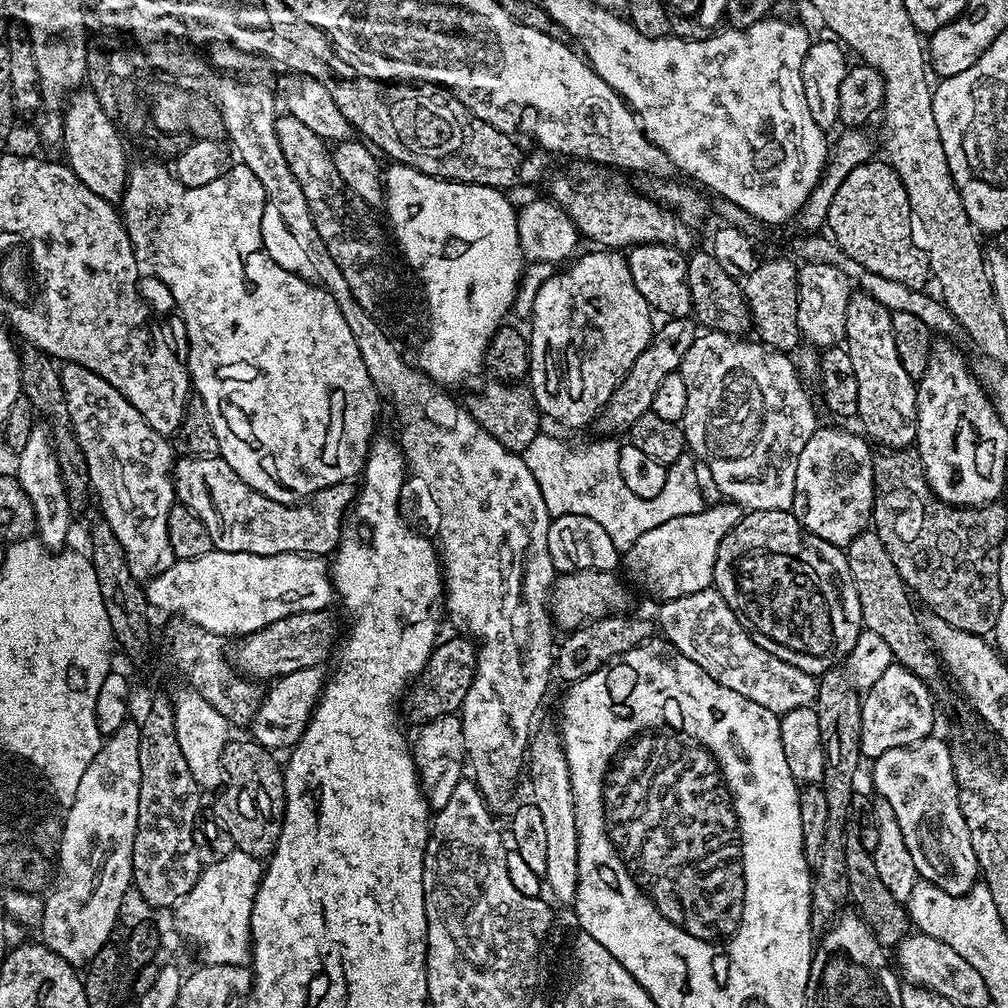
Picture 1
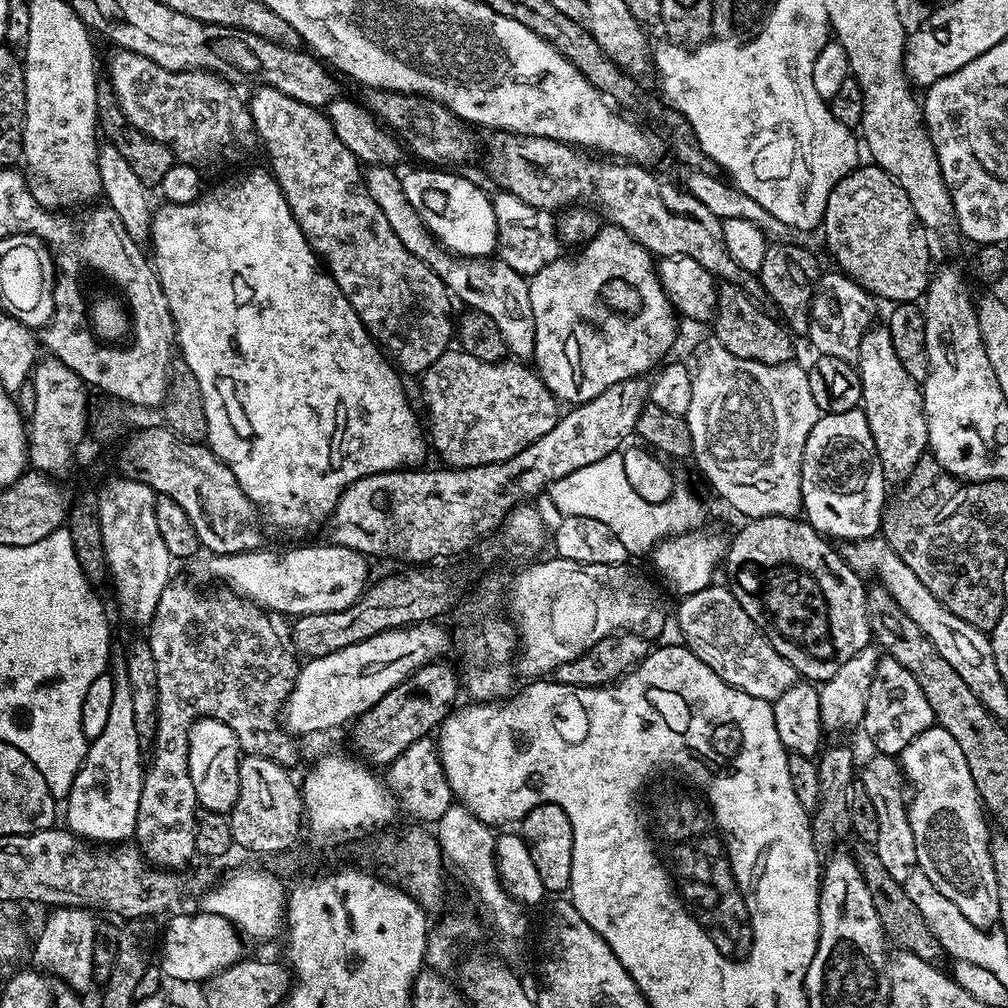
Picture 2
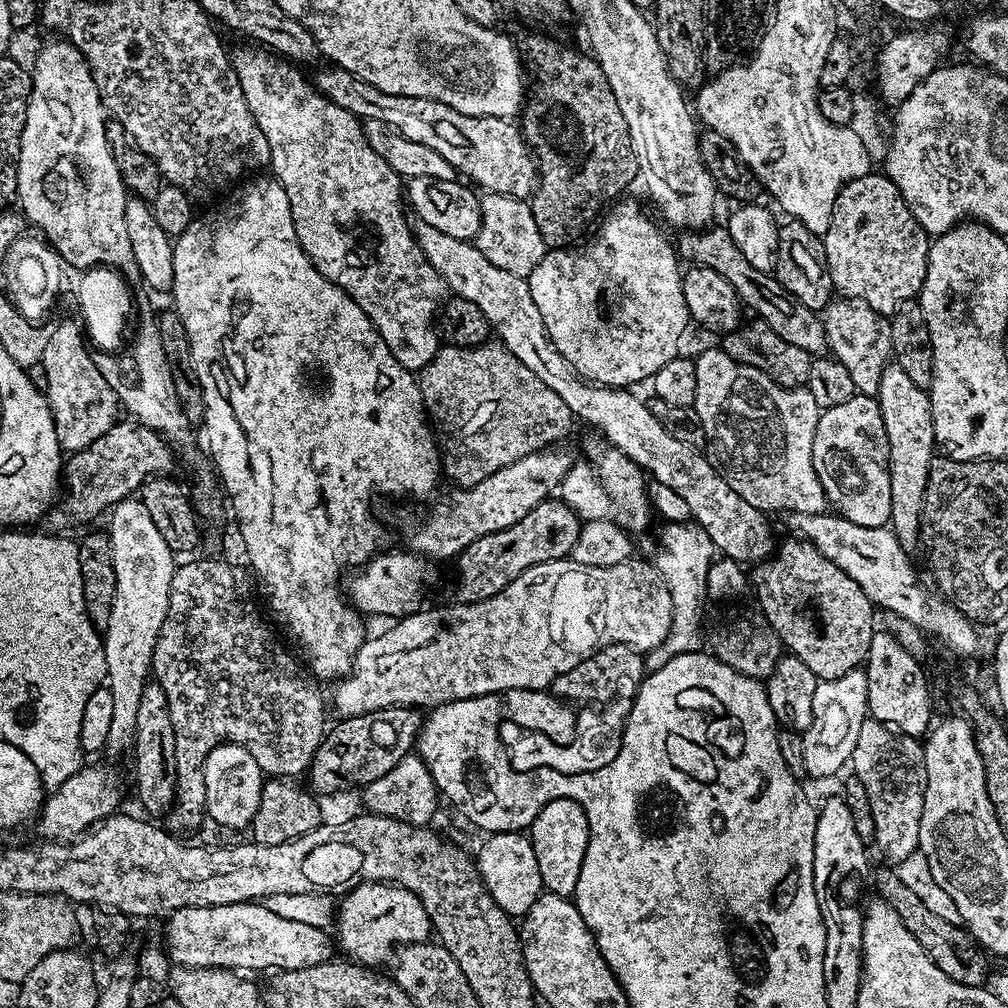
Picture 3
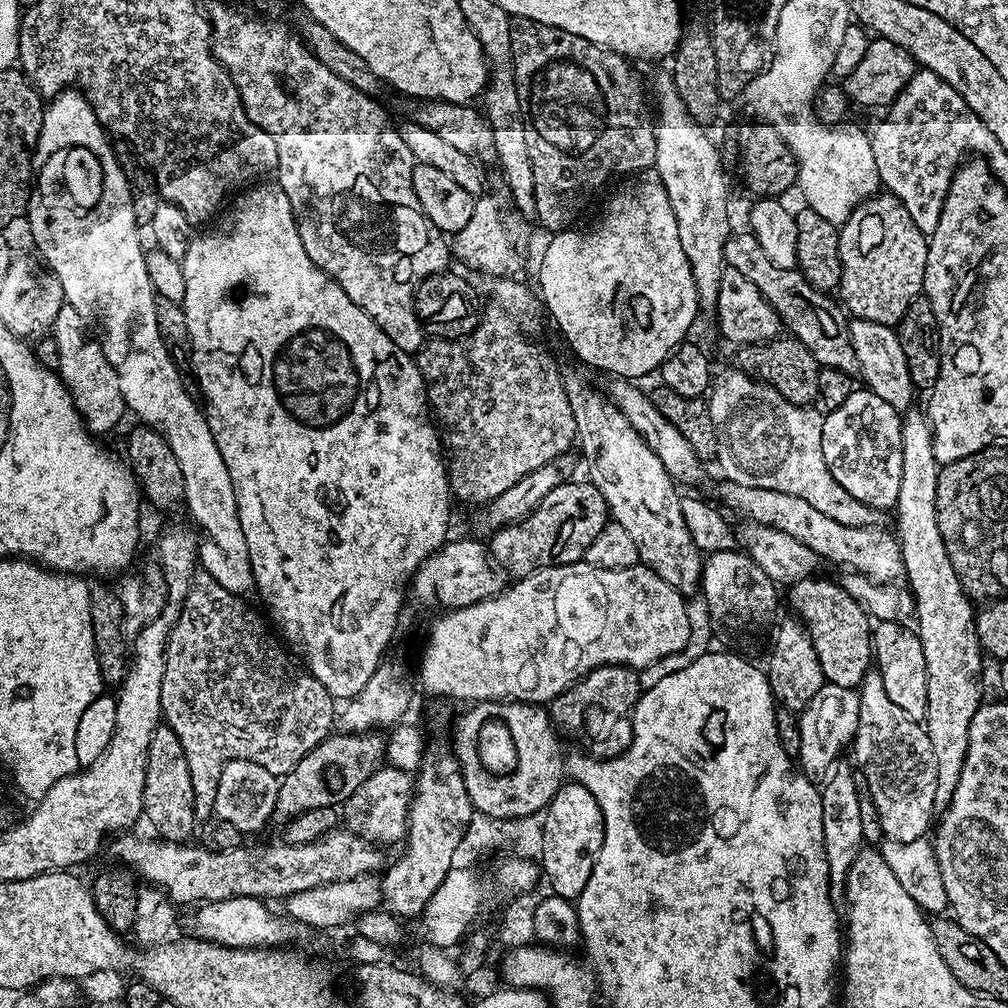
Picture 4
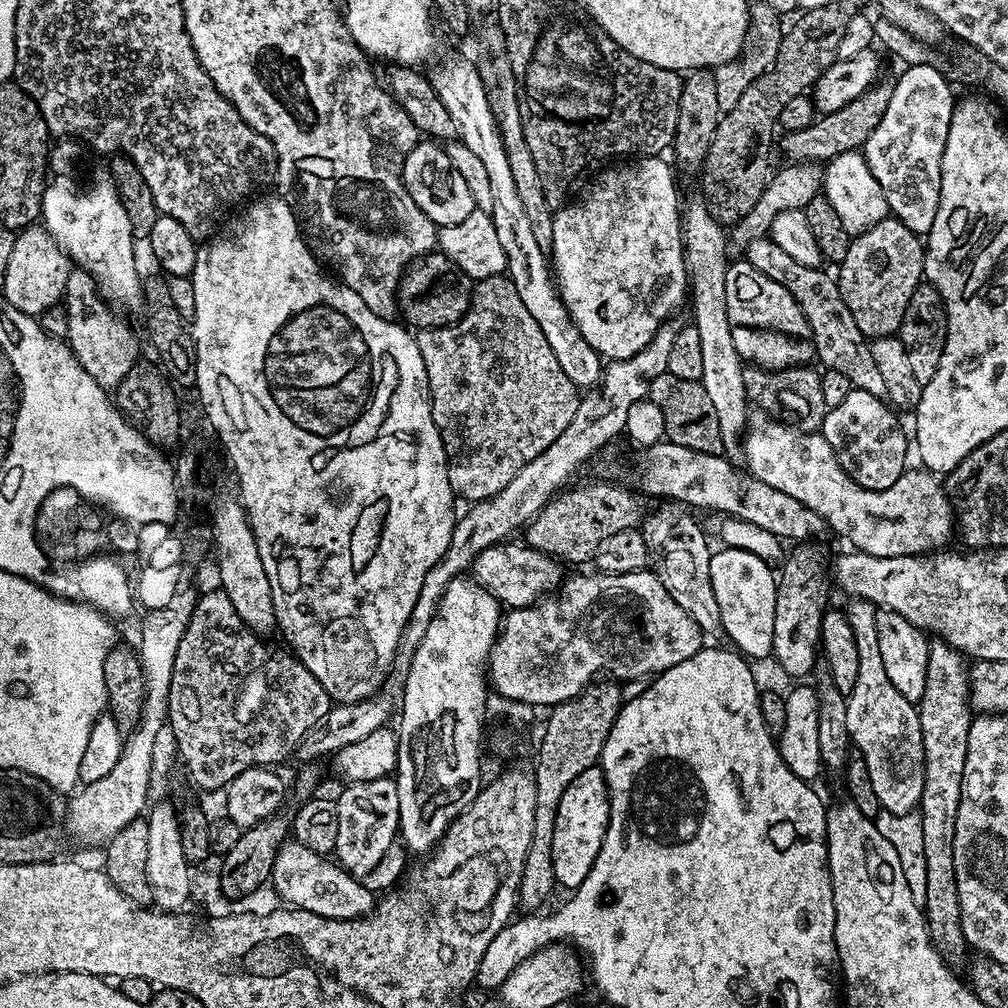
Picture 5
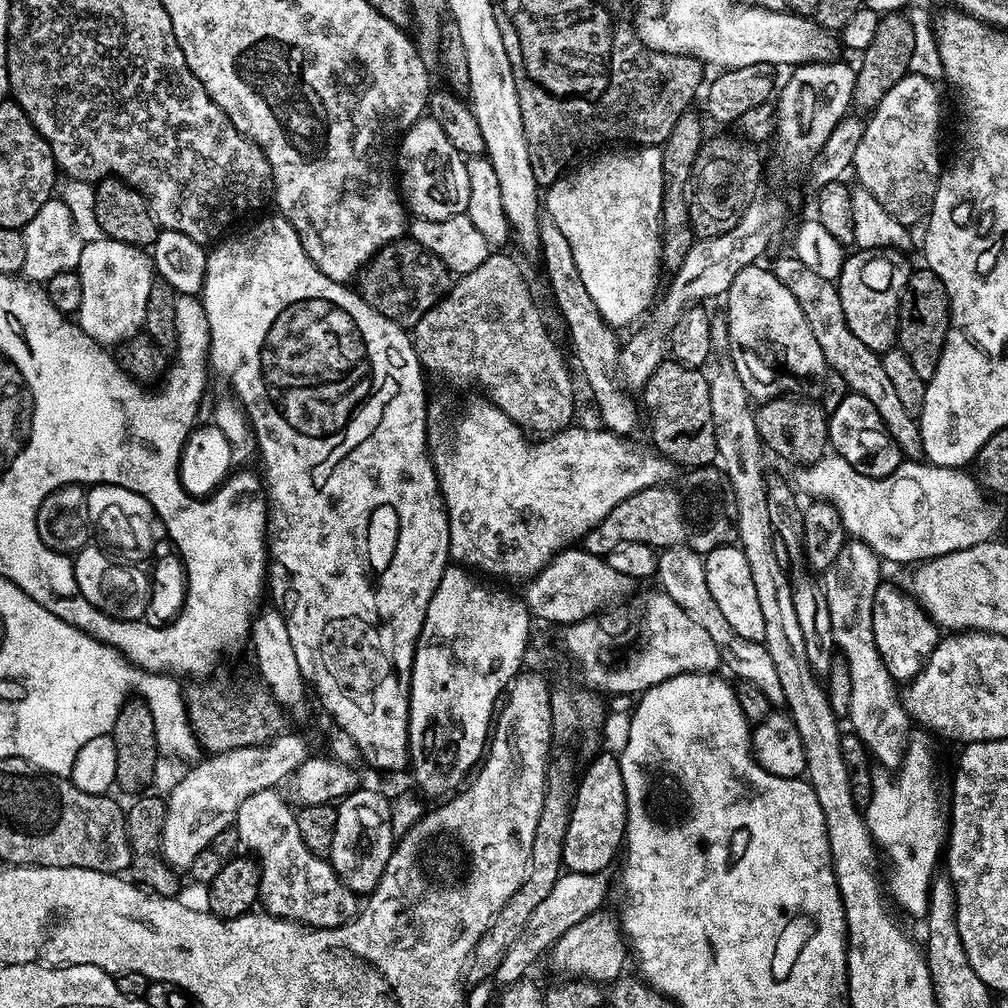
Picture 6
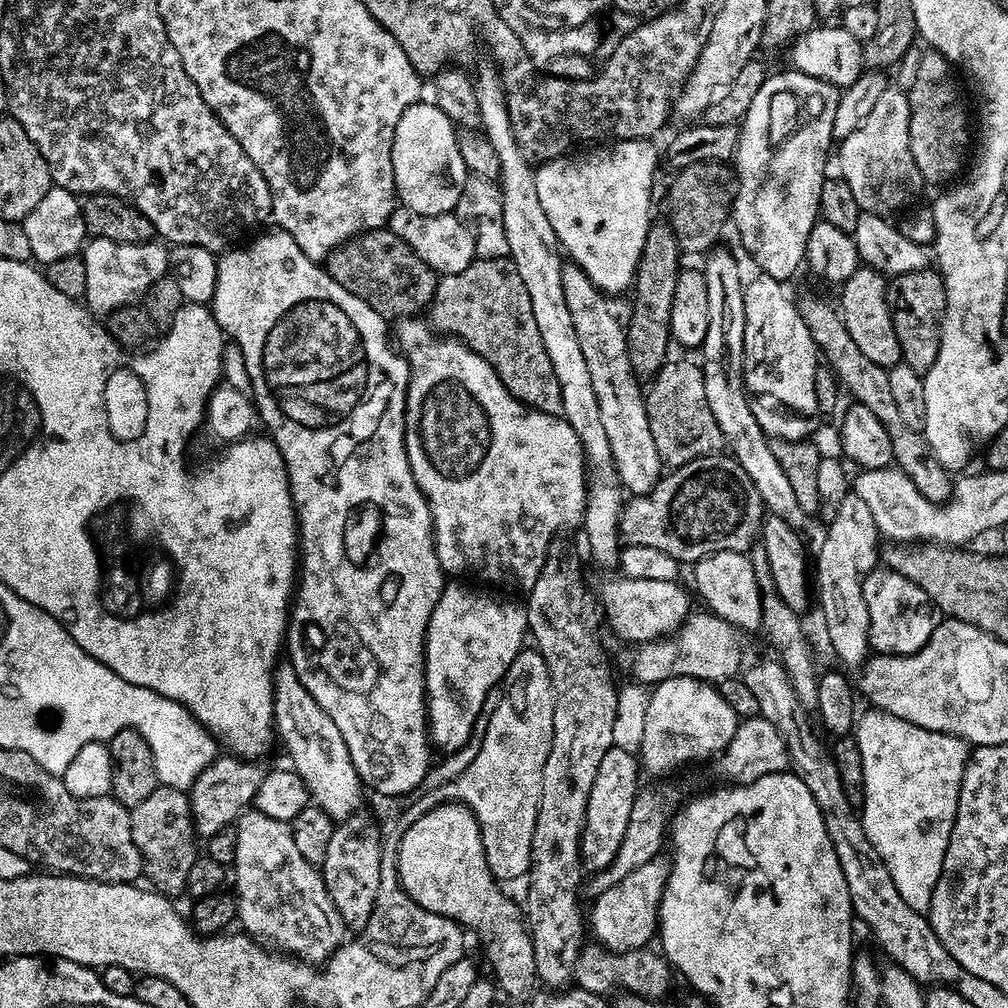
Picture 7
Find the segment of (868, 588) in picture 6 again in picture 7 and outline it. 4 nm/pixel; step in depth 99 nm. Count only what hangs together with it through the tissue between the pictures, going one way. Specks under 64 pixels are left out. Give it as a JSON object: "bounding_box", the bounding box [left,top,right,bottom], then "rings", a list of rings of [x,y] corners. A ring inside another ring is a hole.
{"bounding_box":[814,494,878,665],"rings":[[[849,494],[842,498],[842,506],[838,506],[836,517],[827,523],[828,533],[820,544],[820,553],[816,556],[816,574],[814,570],[814,588],[820,591],[820,612],[824,615],[824,628],[828,631],[828,640],[836,651],[836,656],[844,664],[859,665],[869,655],[868,627],[870,618],[866,610],[864,597],[864,579],[871,574],[878,564],[878,533],[874,514],[870,514],[870,506],[860,496]]]}

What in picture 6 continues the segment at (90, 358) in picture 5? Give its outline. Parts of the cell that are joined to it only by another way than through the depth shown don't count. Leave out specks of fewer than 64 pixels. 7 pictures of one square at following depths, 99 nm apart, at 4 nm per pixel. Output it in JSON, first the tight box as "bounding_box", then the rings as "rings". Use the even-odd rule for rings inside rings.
{"bounding_box":[78,238,154,346],"rings":[[[99,238],[100,240],[88,240],[80,255],[80,264],[116,264],[112,272],[108,268],[84,268],[79,269],[82,282],[82,302],[78,313],[78,323],[84,333],[91,340],[95,340],[101,346],[119,346],[132,336],[137,335],[143,329],[146,318],[146,298],[150,296],[150,286],[154,279],[152,257],[144,248],[135,248],[132,244]]]}

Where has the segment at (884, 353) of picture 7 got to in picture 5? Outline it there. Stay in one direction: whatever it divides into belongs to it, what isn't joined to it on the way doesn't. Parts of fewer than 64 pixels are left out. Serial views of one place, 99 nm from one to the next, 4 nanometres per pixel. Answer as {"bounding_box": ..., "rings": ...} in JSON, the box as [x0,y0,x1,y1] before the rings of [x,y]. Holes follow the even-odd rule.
{"bounding_box":[838,218,925,338],"rings":[[[895,218],[878,222],[870,226],[870,230],[866,230],[861,236],[851,237],[846,254],[838,264],[840,268],[838,283],[840,296],[846,302],[861,336],[875,338],[899,333],[900,323],[906,314],[906,306],[924,276],[924,250],[925,245],[921,237],[911,232],[901,220]]]}

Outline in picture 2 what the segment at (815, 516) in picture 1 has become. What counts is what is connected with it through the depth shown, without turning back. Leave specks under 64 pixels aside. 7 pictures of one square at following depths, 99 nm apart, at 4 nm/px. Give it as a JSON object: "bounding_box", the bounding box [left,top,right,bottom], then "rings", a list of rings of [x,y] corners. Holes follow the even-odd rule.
{"bounding_box":[800,407,886,541],"rings":[[[863,407],[850,409],[845,413],[828,413],[821,415],[818,422],[814,422],[814,430],[810,430],[810,434],[806,438],[806,446],[802,454],[802,470],[800,471],[800,503],[802,505],[803,519],[812,529],[825,538],[833,538],[832,536],[848,536],[849,541],[854,540],[870,540],[873,539],[881,531],[884,523],[884,514],[886,511],[886,496],[884,500],[884,488],[886,489],[886,481],[884,471],[882,470],[882,462],[878,458],[878,450],[874,446],[874,438],[870,434],[870,422],[866,422],[866,414]]]}

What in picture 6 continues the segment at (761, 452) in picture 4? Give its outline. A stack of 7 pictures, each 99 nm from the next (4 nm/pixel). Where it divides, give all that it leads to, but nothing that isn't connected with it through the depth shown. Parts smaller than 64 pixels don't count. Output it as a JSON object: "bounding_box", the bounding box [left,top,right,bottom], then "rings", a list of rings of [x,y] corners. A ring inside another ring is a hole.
{"bounding_box":[794,454,1004,566],"rings":[[[835,454],[827,455],[821,455],[814,464],[801,467],[794,479],[795,487],[801,493],[804,491],[808,498],[826,500],[832,504],[838,510],[845,533],[871,546],[881,561],[893,560],[896,564],[912,566],[922,560],[932,560],[935,556],[945,556],[954,550],[978,546],[978,542],[991,540],[999,533],[996,531],[1004,520],[1004,512],[998,505],[987,500],[989,497],[985,489],[971,471],[905,459],[890,475],[874,480],[871,476],[854,470],[846,458]]]}

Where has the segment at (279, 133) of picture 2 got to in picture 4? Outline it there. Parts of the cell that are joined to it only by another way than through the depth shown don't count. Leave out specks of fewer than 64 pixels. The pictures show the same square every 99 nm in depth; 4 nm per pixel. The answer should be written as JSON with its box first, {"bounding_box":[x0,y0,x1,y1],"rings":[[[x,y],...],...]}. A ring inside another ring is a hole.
{"bounding_box":[210,4,450,354],"rings":[[[224,4],[213,6],[212,12],[210,11],[212,55],[227,70],[234,82],[246,114],[262,130],[266,130],[276,137],[278,146],[276,166],[278,177],[280,176],[278,187],[286,194],[286,198],[290,198],[292,217],[296,219],[296,229],[302,238],[302,246],[306,246],[306,254],[310,258],[310,262],[314,262],[314,266],[318,266],[338,286],[342,286],[342,290],[346,290],[350,302],[357,304],[392,339],[394,346],[398,346],[398,350],[409,354],[418,353],[426,343],[426,333],[416,313],[414,303],[416,287],[423,282],[425,276],[431,276],[434,272],[443,272],[449,267],[450,244],[449,241],[448,244],[444,241],[447,240],[445,233],[441,232],[438,226],[434,226],[434,222],[428,220],[427,214],[418,202],[418,194],[414,194],[414,182],[412,181],[414,161],[406,142],[400,137],[400,128],[397,125],[392,125],[392,120],[388,117],[387,110],[379,104],[381,102],[379,99],[360,92],[354,86],[350,86],[350,82],[342,82],[342,78],[338,78],[338,74],[330,74],[330,70],[326,70],[326,66],[322,66],[322,62],[318,62],[316,55],[310,51],[299,35],[291,36],[286,29],[279,28],[276,22],[265,22],[255,15],[247,15],[243,16],[242,13],[235,12],[234,9],[227,8]]]}

